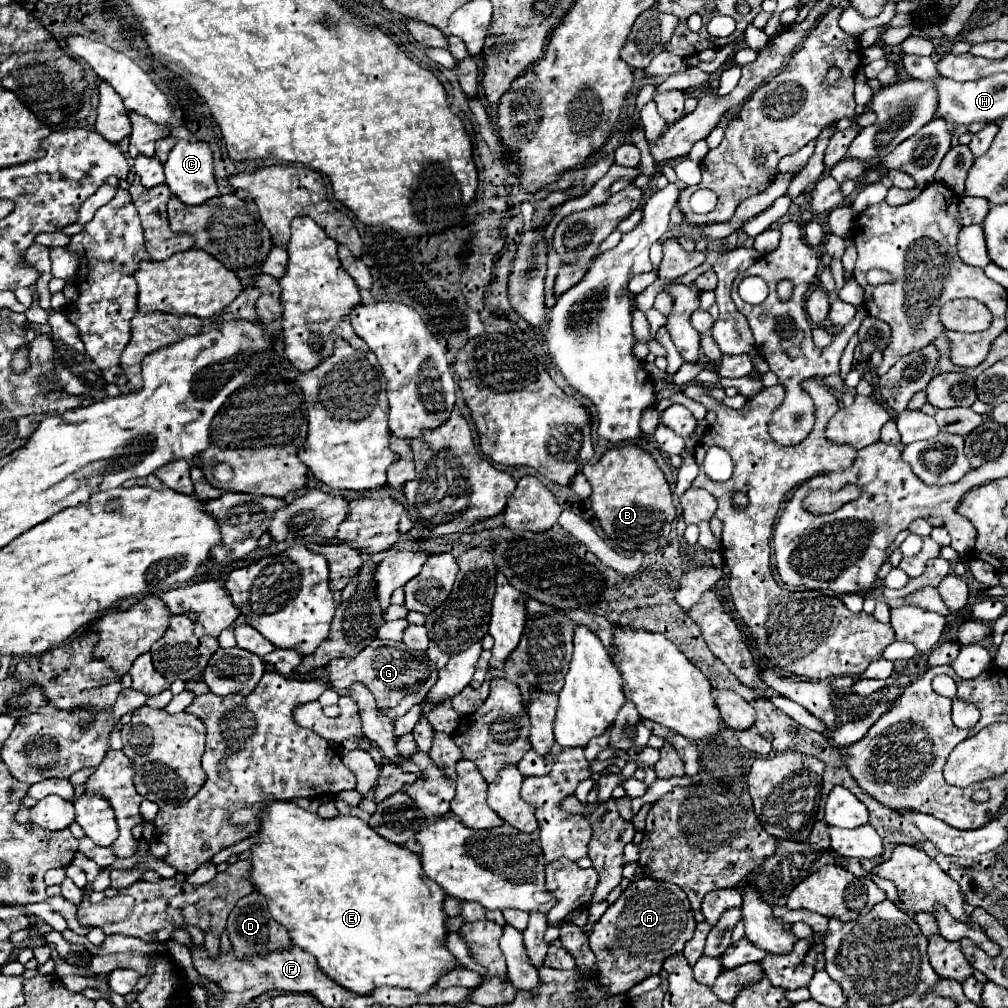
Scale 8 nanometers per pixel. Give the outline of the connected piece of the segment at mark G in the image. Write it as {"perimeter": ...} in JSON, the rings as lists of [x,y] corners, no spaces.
{"perimeter":[[[396,642],[396,644],[384,644],[378,648],[364,648],[358,656],[354,658],[338,658],[328,664],[330,672],[330,682],[338,692],[348,690],[352,684],[362,682],[376,698],[376,706],[380,712],[384,712],[392,722],[406,714],[414,704],[424,702],[428,690],[436,684],[438,680],[438,668],[436,664],[430,662],[426,652],[416,652],[410,650],[406,644]]]}

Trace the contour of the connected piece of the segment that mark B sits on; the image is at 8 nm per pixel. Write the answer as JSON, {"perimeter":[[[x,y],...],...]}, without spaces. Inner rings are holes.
{"perimeter":[[[636,444],[616,446],[604,452],[600,462],[584,464],[582,470],[592,486],[592,510],[604,534],[622,550],[654,552],[670,534],[676,508],[670,486],[654,458]]]}

